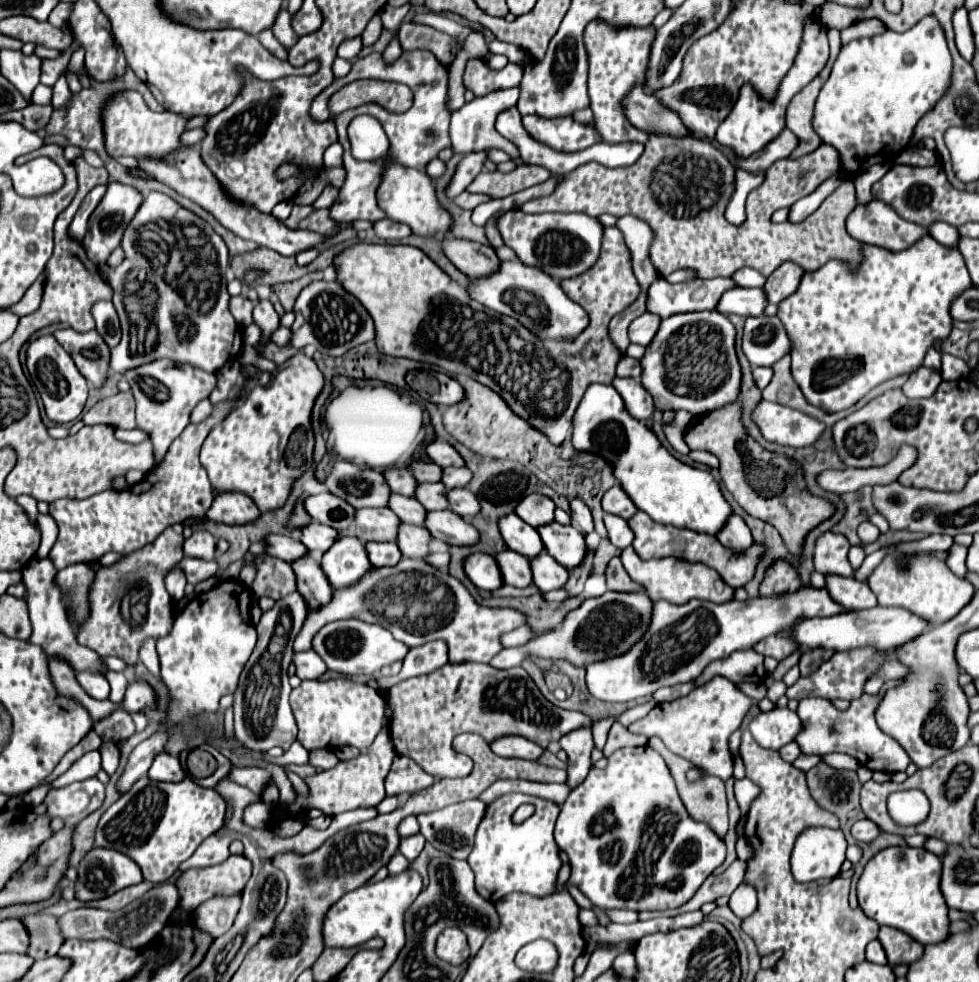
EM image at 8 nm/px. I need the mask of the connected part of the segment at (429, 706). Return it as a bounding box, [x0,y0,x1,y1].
[390,663,592,779]

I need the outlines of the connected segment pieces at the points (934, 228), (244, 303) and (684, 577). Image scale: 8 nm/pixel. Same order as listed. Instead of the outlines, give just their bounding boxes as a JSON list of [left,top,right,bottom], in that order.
[[928,221,958,247],[228,295,254,325],[620,547,734,605]]

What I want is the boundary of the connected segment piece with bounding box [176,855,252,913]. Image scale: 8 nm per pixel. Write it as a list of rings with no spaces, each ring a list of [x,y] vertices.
[[[230,855],[220,865],[188,869],[176,881],[180,893],[180,905],[192,913],[196,911],[198,905],[202,905],[212,897],[240,895],[250,875],[252,875],[252,863],[244,855]]]

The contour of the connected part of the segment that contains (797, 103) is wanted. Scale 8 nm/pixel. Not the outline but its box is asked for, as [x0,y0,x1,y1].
[786,29,840,159]

